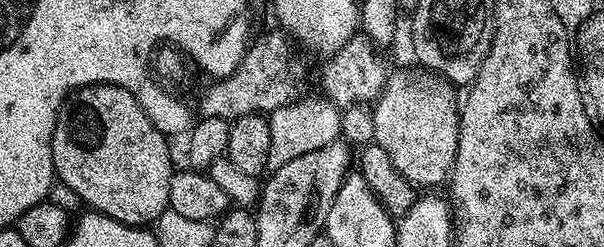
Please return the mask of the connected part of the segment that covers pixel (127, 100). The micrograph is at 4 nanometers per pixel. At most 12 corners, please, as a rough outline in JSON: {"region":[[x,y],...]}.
{"region":[[93,84],[59,110],[58,183],[147,226],[169,207],[168,137]]}

